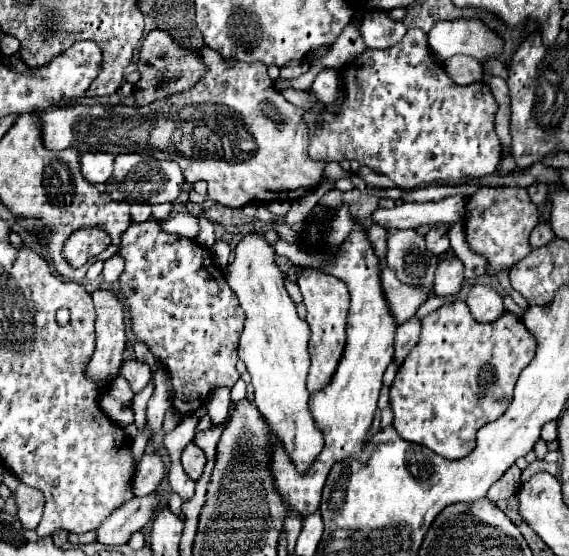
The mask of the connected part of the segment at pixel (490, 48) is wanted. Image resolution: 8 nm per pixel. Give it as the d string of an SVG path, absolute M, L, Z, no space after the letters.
M479 18L437 22L427 36L429 48L443 60L455 54L465 54L485 64L491 58L499 58L503 52L503 38Z

